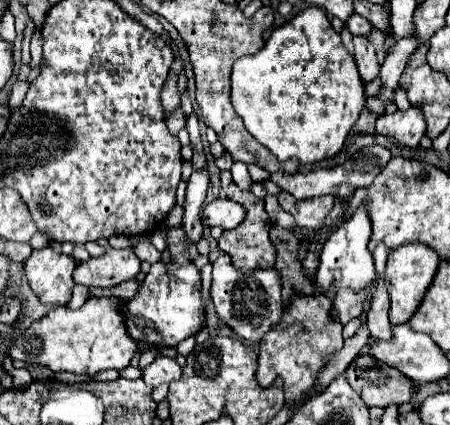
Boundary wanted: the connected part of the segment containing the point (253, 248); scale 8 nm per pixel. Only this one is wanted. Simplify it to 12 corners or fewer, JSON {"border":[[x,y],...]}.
{"border":[[222,171],[226,197],[246,207],[240,227],[222,233],[218,247],[238,269],[274,267],[264,201]]}

